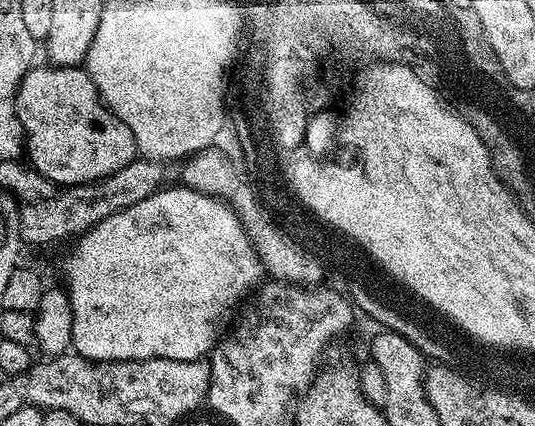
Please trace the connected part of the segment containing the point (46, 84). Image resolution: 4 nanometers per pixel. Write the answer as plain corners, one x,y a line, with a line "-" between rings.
38,64
31,68
18,86
16,109
18,119
22,122
24,150
27,155
30,153
29,165
62,188
107,178
115,170
124,168
132,158
130,129
128,124
119,122
109,106
100,100
98,89
90,81
89,73
73,66
55,68
50,64
45,65

